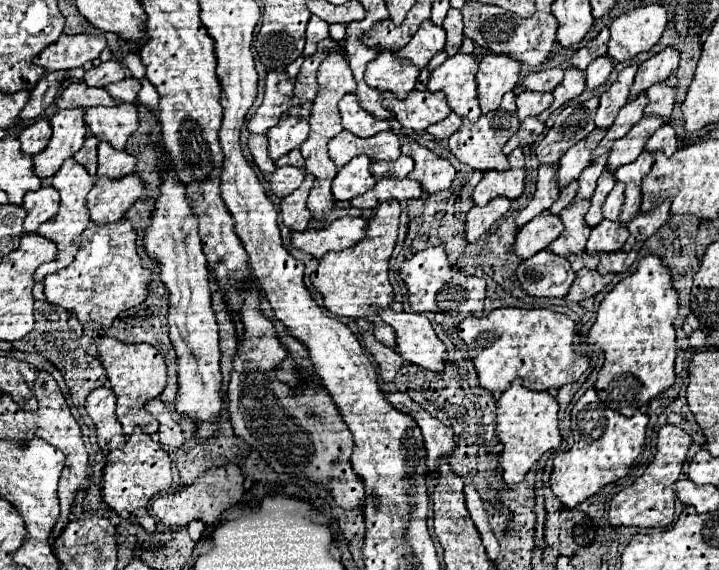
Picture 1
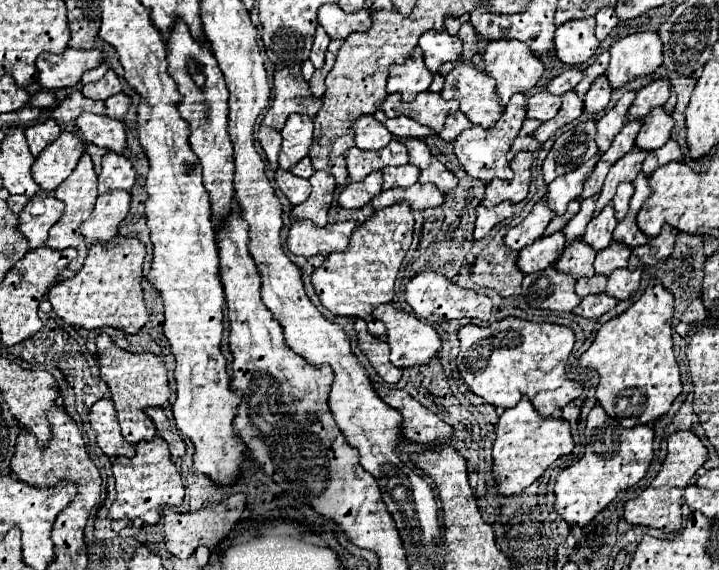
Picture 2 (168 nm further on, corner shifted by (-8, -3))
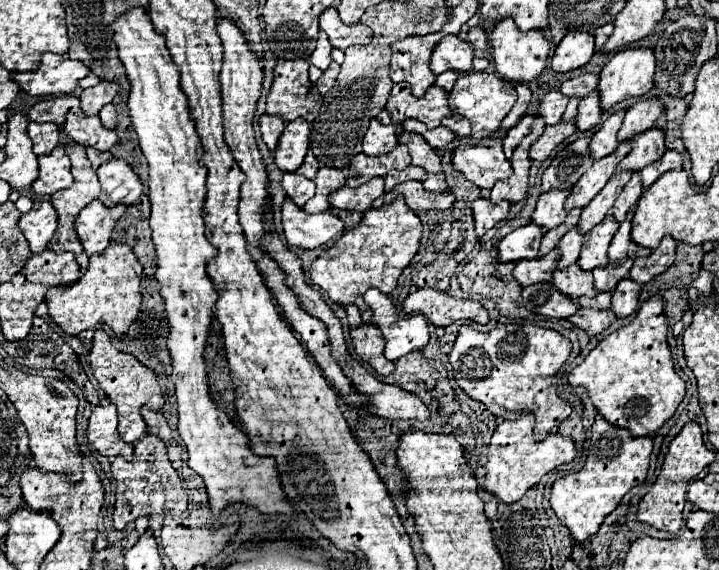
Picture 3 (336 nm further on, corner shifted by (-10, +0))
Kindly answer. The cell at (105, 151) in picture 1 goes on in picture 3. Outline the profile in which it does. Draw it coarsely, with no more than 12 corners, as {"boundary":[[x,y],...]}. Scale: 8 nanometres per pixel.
{"boundary":[[125,159],[97,169],[105,205],[133,203],[143,183]]}

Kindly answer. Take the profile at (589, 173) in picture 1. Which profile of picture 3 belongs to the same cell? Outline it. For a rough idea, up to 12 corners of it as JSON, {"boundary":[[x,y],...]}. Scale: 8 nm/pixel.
{"boundary":[[577,227],[559,241],[559,267],[577,263],[583,233]]}

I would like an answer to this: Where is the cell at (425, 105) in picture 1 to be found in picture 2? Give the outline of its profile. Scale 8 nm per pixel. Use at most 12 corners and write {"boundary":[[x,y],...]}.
{"boundary":[[421,92],[413,102],[389,94],[381,110],[401,114],[439,132],[459,110],[457,100]]}

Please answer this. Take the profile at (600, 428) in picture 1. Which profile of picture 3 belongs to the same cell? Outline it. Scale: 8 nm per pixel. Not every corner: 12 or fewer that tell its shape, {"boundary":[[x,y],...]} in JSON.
{"boundary":[[603,417],[551,509],[583,543],[645,481],[651,437]]}

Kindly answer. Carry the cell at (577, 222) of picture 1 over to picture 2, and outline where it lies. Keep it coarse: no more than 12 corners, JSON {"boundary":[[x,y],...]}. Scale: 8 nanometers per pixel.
{"boundary":[[583,240],[565,248],[555,270],[593,276],[593,250]]}

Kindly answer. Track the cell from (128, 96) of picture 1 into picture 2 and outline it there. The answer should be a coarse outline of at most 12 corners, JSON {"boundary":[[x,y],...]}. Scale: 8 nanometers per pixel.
{"boundary":[[123,92],[105,100],[105,116],[119,120],[129,110]]}

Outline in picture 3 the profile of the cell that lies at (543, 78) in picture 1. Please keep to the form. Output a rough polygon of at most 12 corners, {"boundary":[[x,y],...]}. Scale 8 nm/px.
{"boundary":[[595,73],[563,81],[561,93],[585,97],[597,87]]}

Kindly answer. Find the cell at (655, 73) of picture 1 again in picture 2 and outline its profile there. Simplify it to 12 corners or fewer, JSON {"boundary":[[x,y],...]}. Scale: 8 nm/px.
{"boundary":[[655,80],[641,88],[625,116],[625,124],[643,120],[665,106],[671,84]]}

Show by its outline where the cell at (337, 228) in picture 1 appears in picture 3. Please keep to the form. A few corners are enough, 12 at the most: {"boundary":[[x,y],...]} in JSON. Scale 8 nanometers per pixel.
{"boundary":[[283,203],[291,247],[317,249],[345,231],[331,211],[307,215]]}

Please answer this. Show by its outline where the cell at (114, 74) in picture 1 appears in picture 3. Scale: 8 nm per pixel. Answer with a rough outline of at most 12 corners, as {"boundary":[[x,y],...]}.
{"boundary":[[101,81],[83,89],[81,109],[85,115],[97,115],[113,101],[119,85]]}

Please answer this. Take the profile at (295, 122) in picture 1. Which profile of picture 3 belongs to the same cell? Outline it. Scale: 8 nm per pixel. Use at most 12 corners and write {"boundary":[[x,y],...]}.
{"boundary":[[309,123],[285,125],[273,153],[281,171],[295,171],[309,149]]}

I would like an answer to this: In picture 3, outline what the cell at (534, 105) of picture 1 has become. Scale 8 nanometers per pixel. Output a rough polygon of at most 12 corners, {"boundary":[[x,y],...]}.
{"boundary":[[549,91],[537,107],[547,125],[561,121],[567,99]]}

